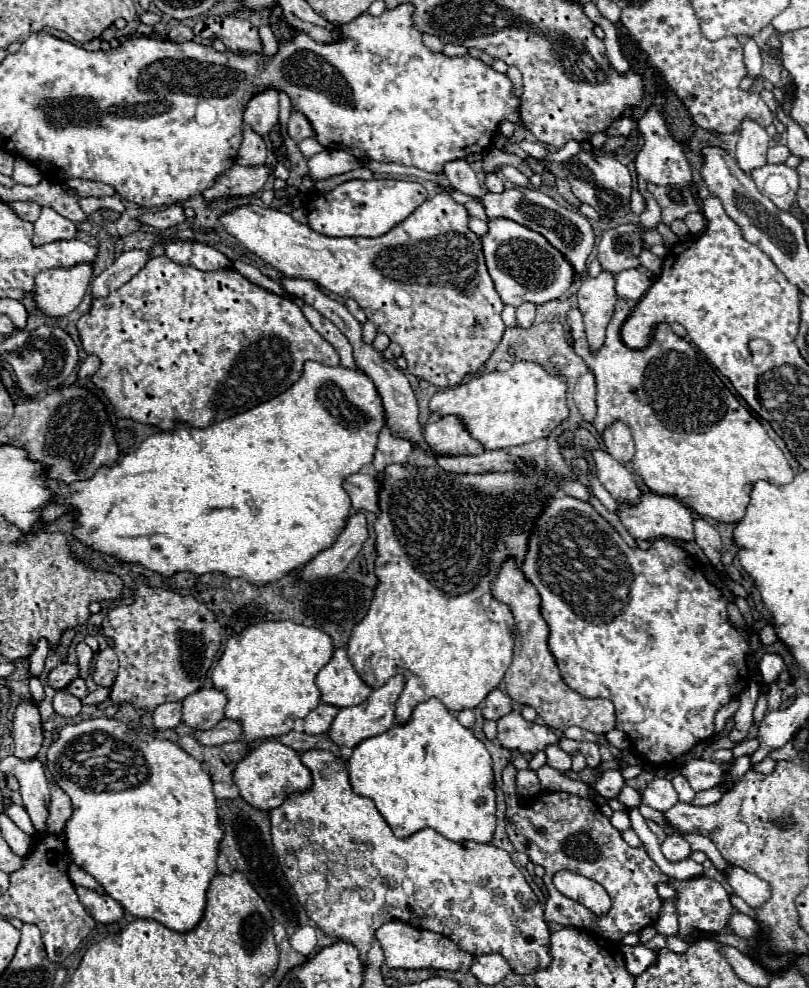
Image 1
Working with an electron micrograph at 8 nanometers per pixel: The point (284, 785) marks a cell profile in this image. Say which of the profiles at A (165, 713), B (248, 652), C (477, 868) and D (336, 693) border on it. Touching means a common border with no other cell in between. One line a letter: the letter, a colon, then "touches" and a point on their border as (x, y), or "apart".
A: apart
B: touches (269, 738)
C: touches (300, 791)
D: apart

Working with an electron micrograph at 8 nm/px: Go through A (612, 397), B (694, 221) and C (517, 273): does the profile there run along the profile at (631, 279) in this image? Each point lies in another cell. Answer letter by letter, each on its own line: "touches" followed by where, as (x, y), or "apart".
A: touches (624, 299)
B: apart
C: apart

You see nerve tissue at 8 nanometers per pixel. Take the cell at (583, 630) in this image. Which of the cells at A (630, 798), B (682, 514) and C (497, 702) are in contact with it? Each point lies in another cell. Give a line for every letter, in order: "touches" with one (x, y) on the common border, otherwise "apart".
A: apart
B: touches (666, 538)
C: apart

